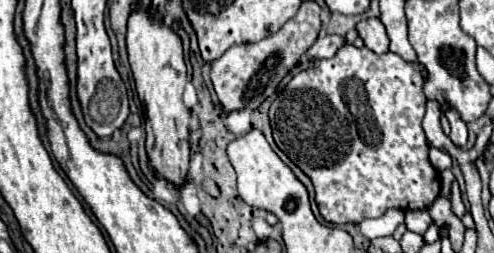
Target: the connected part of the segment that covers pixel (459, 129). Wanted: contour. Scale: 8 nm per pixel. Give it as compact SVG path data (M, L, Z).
M448 110L448 112L446 112L446 118L448 118L450 128L452 128L452 132L450 132L450 140L452 140L456 146L462 148L462 146L466 144L466 140L468 140L466 124L460 120L458 112L454 112L454 110Z

